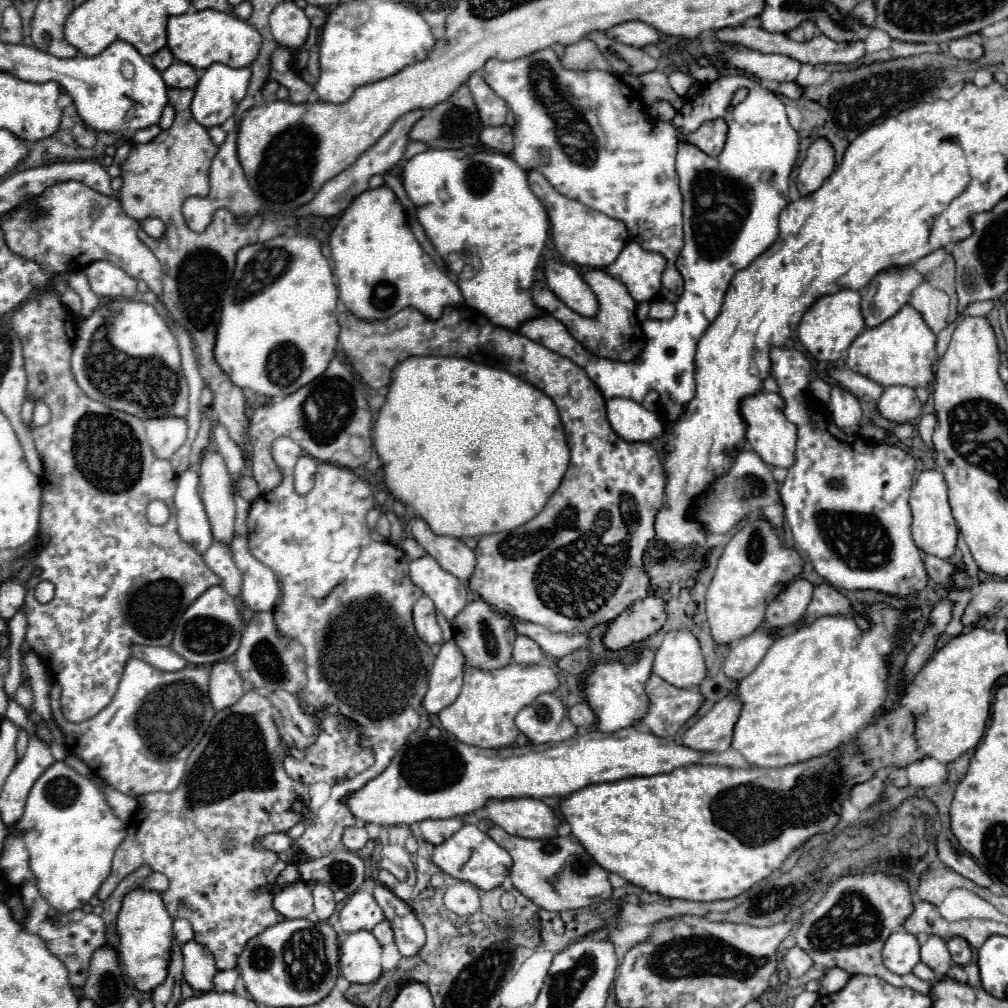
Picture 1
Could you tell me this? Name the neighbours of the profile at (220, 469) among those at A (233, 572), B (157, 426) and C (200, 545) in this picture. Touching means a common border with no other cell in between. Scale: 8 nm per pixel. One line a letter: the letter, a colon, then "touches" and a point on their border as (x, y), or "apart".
A: touches (222, 540)
B: apart
C: touches (207, 516)

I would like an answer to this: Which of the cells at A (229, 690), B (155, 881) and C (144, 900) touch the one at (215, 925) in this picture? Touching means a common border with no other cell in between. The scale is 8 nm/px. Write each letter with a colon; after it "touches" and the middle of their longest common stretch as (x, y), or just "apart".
A: touches (230, 704)
B: touches (166, 877)
C: touches (166, 907)

